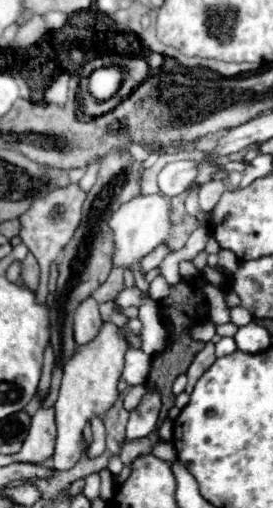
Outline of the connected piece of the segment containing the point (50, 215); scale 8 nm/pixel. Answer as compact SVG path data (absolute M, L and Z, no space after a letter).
M71 183L67 187L59 187L57 191L51 191L43 197L33 199L29 211L25 211L21 215L21 233L19 237L23 239L23 243L29 247L29 251L37 257L39 265L41 265L41 281L39 287L35 291L37 303L45 303L47 299L47 281L49 281L49 265L55 261L55 257L61 253L61 249L69 243L69 239L73 237L79 221L81 221L81 207L85 201L85 191L77 185Z

